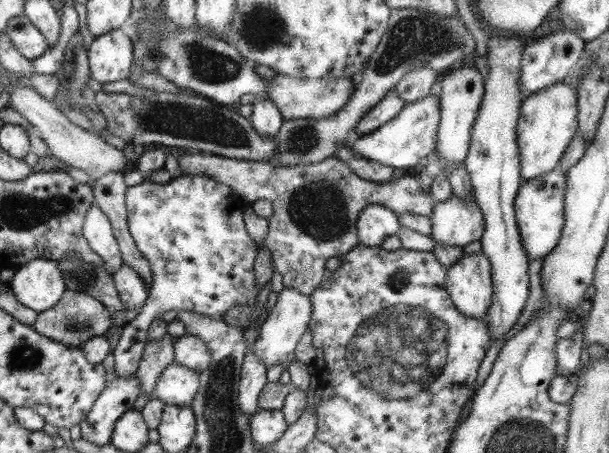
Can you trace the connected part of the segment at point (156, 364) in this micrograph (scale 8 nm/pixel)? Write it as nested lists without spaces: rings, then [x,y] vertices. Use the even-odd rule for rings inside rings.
[[[166,334],[158,340],[150,340],[144,344],[140,363],[135,371],[138,388],[140,388],[138,396],[146,394],[148,397],[153,397],[156,378],[174,360],[174,354],[172,354],[174,341],[175,338]]]

